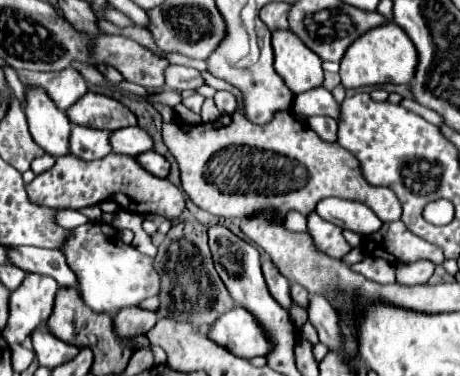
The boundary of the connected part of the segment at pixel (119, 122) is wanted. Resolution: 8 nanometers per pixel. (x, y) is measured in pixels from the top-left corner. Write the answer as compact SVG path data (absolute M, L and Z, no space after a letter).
M93 91L83 95L71 109L67 109L67 117L71 117L71 123L75 125L79 123L111 131L137 125L137 117L131 109L127 109L113 97Z

